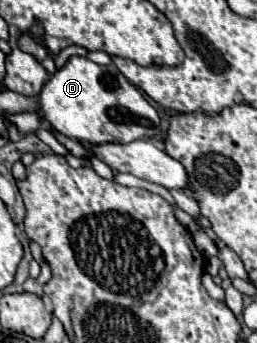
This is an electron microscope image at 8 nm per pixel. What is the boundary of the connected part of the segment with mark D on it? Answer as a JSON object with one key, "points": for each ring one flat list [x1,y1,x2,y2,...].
{"points":[[71,56,41,88,39,106,45,120,63,136,81,142,133,142,161,134,157,110,113,66,97,66,89,58]]}

